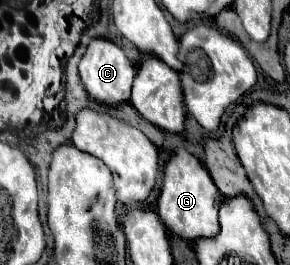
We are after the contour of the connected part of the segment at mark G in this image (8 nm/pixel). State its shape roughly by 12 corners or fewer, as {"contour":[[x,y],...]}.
{"contour":[[184,147],[164,167],[158,215],[186,241],[218,233],[222,193]]}

